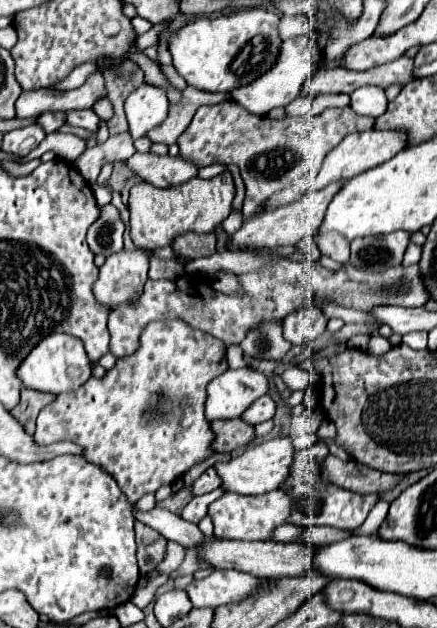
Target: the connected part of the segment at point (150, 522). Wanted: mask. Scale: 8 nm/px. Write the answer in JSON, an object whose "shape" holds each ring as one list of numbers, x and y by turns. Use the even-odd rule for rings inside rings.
{"shape":[[154,507,152,511,146,511,146,513,134,509,134,519,156,529,162,537,166,537,168,541,176,541,186,549,196,547,196,543,206,543,206,541,214,539,214,537,204,537,200,533,198,525,188,523,180,515,174,515,160,507]]}

